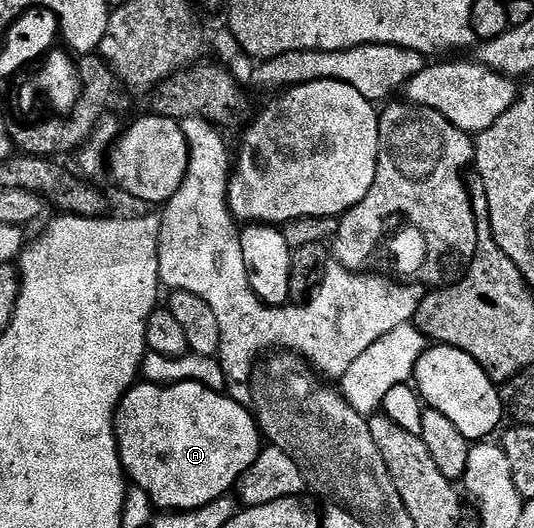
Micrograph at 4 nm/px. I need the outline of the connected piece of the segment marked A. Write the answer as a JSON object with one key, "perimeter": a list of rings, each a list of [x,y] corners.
{"perimeter":[[[143,380],[119,401],[115,410],[115,439],[123,472],[134,489],[145,492],[152,507],[163,512],[200,510],[230,495],[239,477],[259,459],[261,435],[254,413],[238,397],[227,396],[199,382],[172,382],[162,387]]]}

